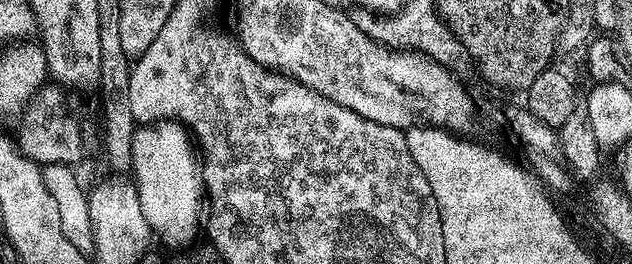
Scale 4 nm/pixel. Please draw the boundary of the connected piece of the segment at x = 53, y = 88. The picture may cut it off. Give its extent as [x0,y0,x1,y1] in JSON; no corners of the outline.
[19,84,85,167]

